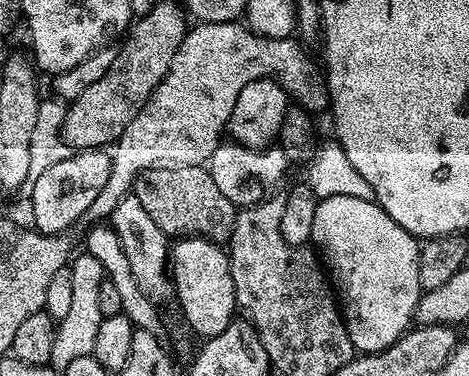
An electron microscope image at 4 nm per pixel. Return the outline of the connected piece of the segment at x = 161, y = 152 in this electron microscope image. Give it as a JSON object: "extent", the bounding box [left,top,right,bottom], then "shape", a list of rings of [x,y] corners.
{"extent":[82,22,329,226],"shape":[[[239,22],[229,24],[196,23],[181,42],[165,78],[159,83],[147,105],[139,111],[137,118],[133,118],[133,122],[129,122],[129,126],[125,126],[125,130],[110,149],[109,182],[105,186],[105,190],[101,190],[101,194],[97,194],[97,199],[89,205],[89,210],[85,210],[82,223],[92,226],[111,217],[119,200],[132,191],[136,178],[145,170],[168,166],[184,168],[185,166],[206,165],[221,142],[219,131],[222,128],[224,131],[228,127],[237,102],[237,94],[241,94],[241,90],[245,90],[245,86],[249,86],[249,82],[277,78],[279,85],[287,91],[288,97],[294,103],[295,100],[299,103],[296,105],[302,106],[311,114],[316,114],[315,112],[321,111],[322,108],[324,111],[329,104],[327,85],[321,79],[320,73],[318,76],[317,73],[311,72],[310,66],[307,65],[307,52],[302,46],[304,47],[295,38],[274,40],[256,36],[250,28]]]}

